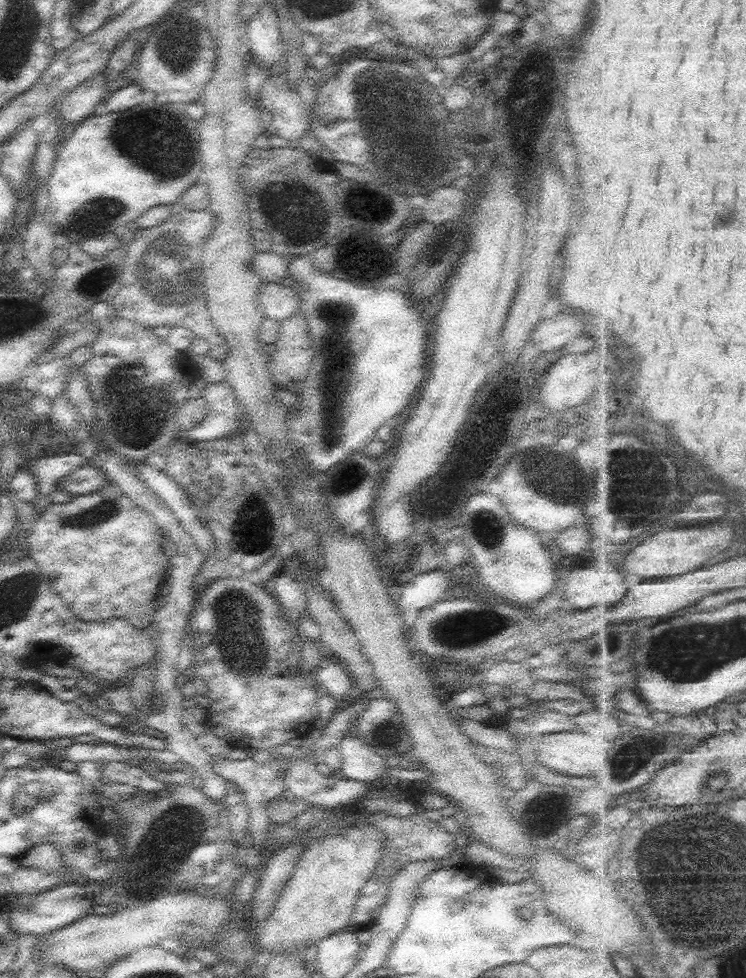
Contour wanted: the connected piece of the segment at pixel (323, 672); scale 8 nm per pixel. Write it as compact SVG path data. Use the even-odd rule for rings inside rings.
M328 654L328 662L319 662L317 669L318 682L324 686L326 692L337 699L340 705L348 702L348 692L354 684L346 665Z

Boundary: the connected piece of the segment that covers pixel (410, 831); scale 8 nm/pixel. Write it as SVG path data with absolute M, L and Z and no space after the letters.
M419 808L416 814L406 818L400 816L386 816L384 812L374 812L368 816L368 821L383 830L385 845L383 855L376 870L371 874L370 880L362 890L355 904L353 917L351 918L351 930L359 931L367 929L376 922L377 915L384 908L390 886L395 876L402 871L407 864L435 858L438 860L448 859L458 847L455 843L455 836L448 832L448 829L440 821L428 820L423 810Z

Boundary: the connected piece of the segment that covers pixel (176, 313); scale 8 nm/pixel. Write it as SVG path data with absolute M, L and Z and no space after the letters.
M181 208L178 214L172 213L158 226L135 231L135 236L129 240L126 261L121 269L120 291L116 294L111 304L115 314L133 322L138 322L142 327L154 329L155 327L182 327L192 330L195 336L204 338L210 346L209 356L217 361L228 358L230 348L224 334L217 330L207 310L204 278L201 270L203 250L205 243L217 227L217 214L210 208L204 210L186 210Z

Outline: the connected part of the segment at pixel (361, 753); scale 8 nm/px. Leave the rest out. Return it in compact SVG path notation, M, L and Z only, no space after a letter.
M353 732L343 738L339 748L343 756L339 773L349 780L377 785L386 777L384 758Z

